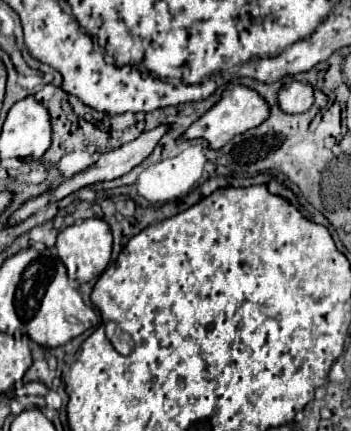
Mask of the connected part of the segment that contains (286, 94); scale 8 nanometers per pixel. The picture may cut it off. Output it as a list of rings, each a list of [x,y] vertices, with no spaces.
[[[289,81],[281,87],[277,95],[277,103],[281,111],[285,113],[305,113],[313,105],[313,93],[311,85],[301,83],[301,81]]]

